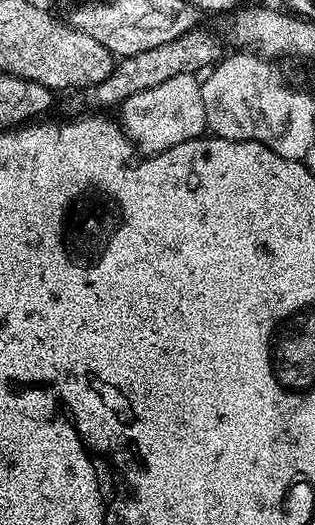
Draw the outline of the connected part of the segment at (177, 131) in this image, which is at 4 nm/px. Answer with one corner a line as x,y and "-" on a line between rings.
195,73
174,75
174,79
166,79
166,83
158,87
138,91
138,95
130,95
130,99
121,103
118,107
118,124
137,154
161,153
178,143
205,136
208,124
206,111
202,108
200,82
201,78

